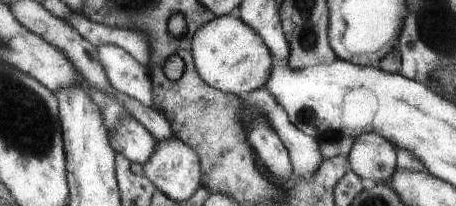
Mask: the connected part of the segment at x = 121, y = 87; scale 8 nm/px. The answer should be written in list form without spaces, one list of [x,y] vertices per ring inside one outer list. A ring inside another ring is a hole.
[[[97,45],[97,47],[95,47],[95,55],[97,55],[99,65],[103,67],[103,73],[105,73],[107,81],[109,81],[109,85],[111,85],[117,93],[123,93],[123,95],[127,95],[127,97],[133,97],[133,99],[137,99],[139,103],[143,103],[143,105],[147,105],[147,107],[153,107],[153,109],[157,111],[155,101],[153,101],[153,83],[151,83],[151,79],[149,79],[149,71],[147,71],[145,65],[141,65],[135,57],[131,57],[125,49],[121,49],[121,47],[117,47],[117,45]]]

